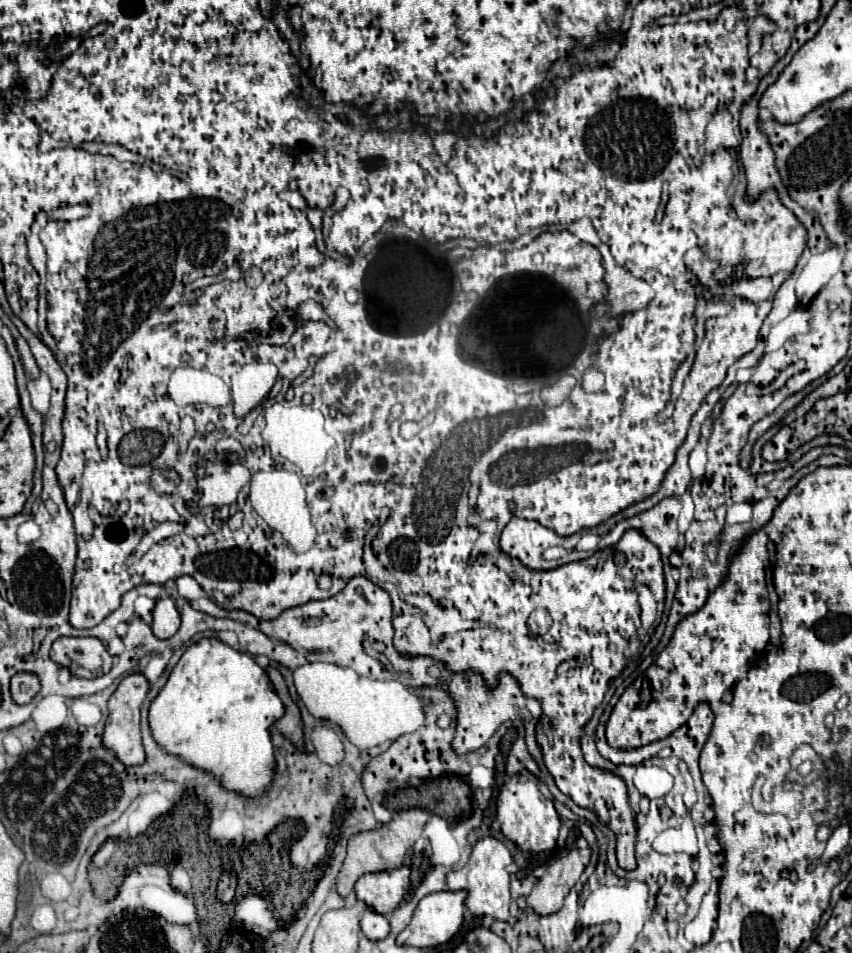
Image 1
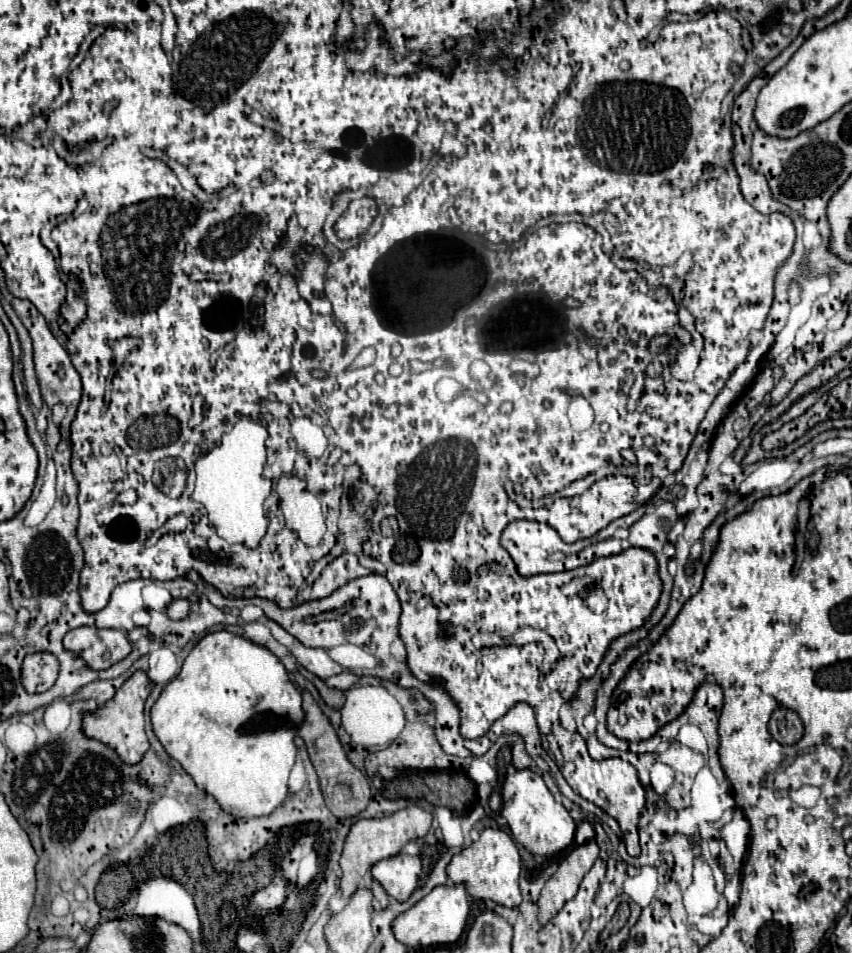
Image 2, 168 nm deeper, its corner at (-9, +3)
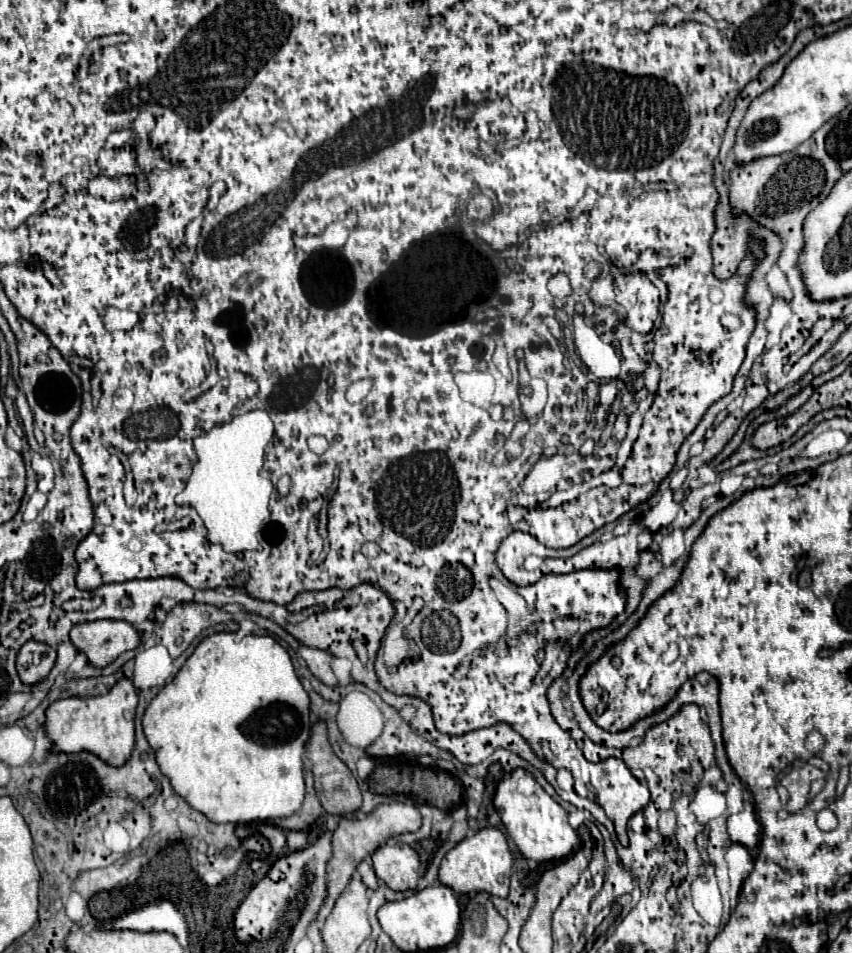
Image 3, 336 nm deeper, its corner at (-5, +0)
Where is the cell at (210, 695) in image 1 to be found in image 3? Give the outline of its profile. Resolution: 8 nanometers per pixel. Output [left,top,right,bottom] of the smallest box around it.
[142,633,310,821]

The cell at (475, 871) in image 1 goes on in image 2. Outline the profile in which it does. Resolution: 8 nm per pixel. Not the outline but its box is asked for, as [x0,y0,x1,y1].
[446,828,522,908]

